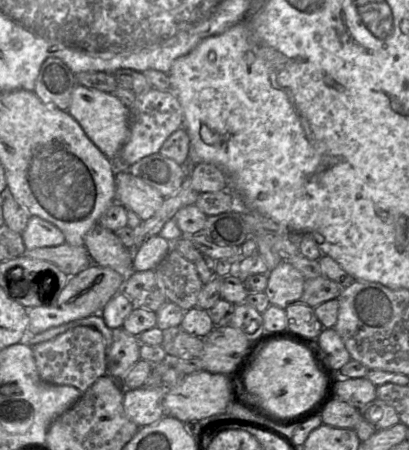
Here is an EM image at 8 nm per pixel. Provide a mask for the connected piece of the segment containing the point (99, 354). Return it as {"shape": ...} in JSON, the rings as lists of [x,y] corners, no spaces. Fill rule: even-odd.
{"shape":[[[78,326],[53,339],[33,346],[35,364],[47,383],[74,386],[85,392],[99,377],[107,374],[107,345],[96,328]]]}

